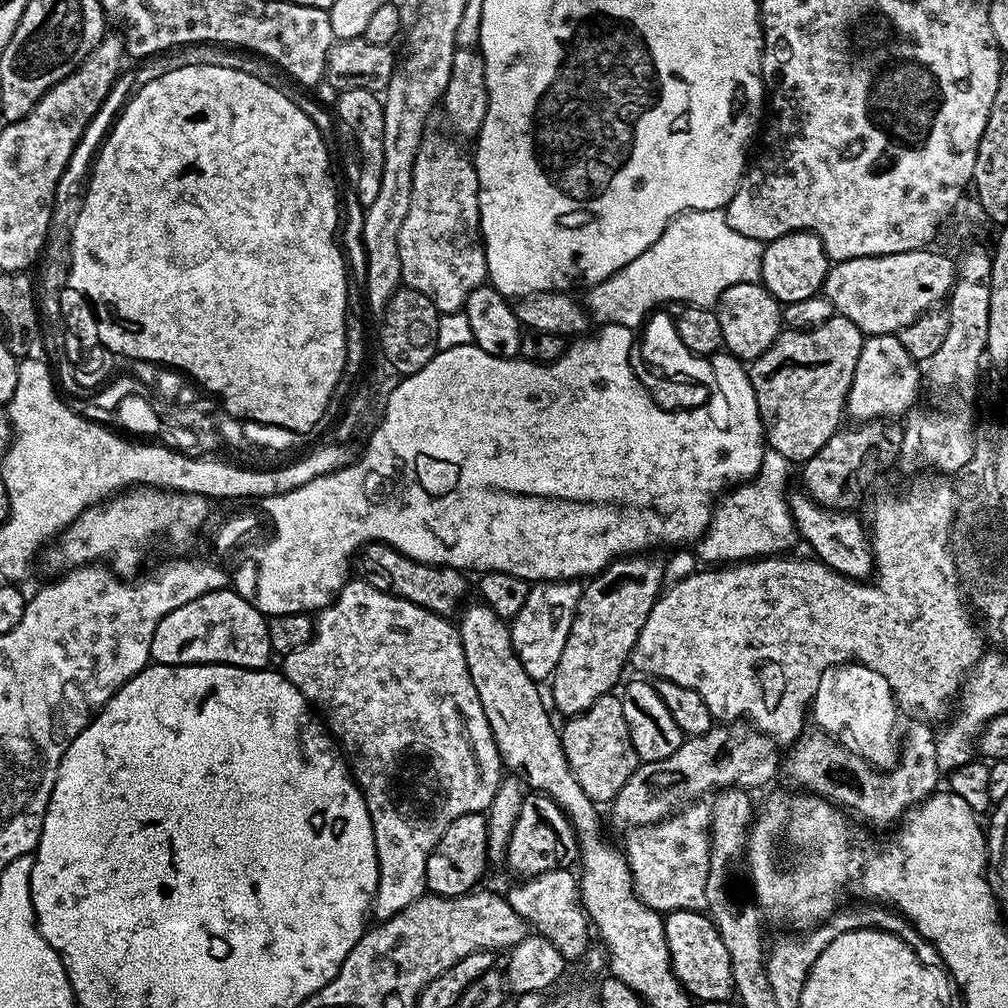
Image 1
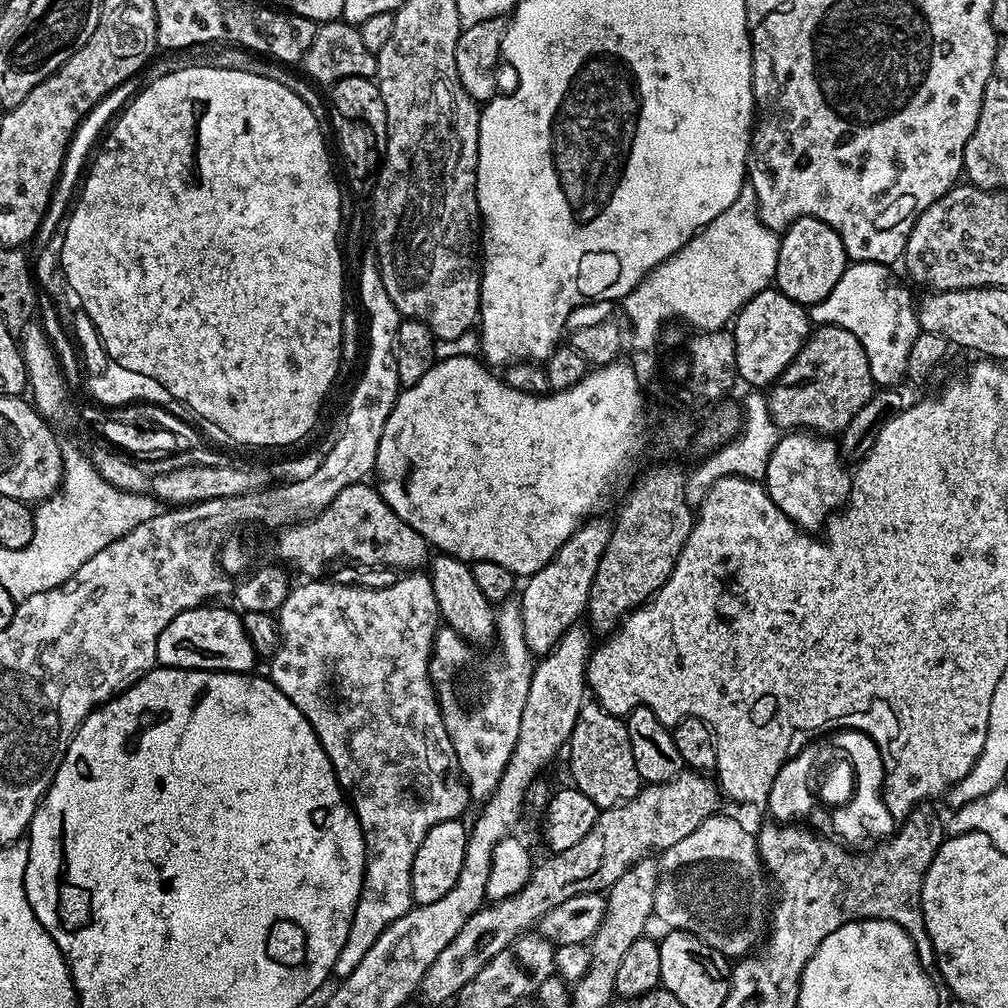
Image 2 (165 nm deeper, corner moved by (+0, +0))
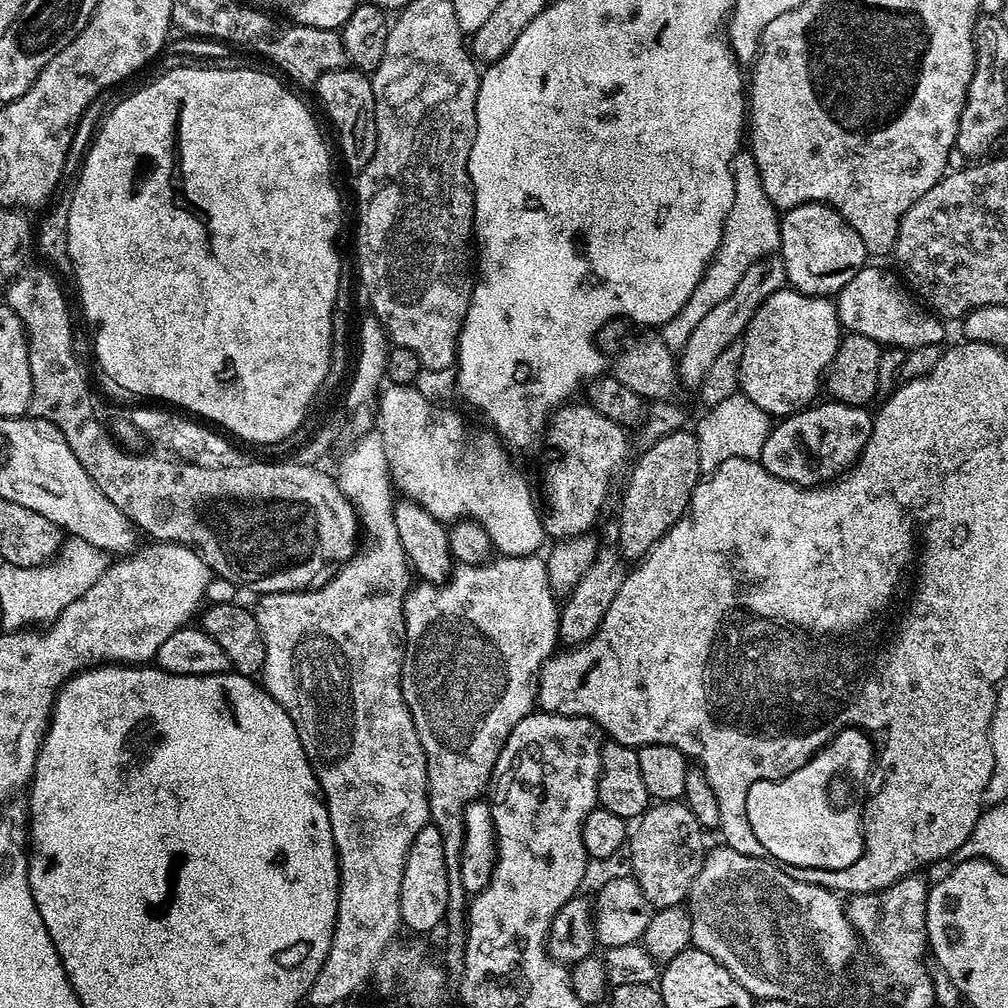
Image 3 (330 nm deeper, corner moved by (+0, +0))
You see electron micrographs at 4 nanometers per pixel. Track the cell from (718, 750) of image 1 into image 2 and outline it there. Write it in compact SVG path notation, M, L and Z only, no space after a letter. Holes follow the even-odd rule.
M685 770L675 780L661 784L644 784L640 792L615 808L603 809L600 817L590 826L586 838L580 839L570 850L552 852L549 860L535 865L532 876L523 890L505 900L498 900L479 908L474 915L454 934L454 939L434 962L422 978L418 989L419 999L428 1004L444 1004L456 1000L460 992L510 942L533 929L539 920L554 906L587 892L603 893L612 887L630 866L640 860L659 854L664 849L682 842L706 822L706 818L717 815L716 808L722 801L717 781L711 775Z

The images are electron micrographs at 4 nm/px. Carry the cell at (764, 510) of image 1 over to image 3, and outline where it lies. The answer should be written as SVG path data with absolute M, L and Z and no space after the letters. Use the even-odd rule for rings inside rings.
M737 392L704 413L706 413L704 418L700 419L698 426L694 428L701 473L713 472L722 462L734 457L759 459L774 423L768 412L762 410L760 406L755 406L744 393Z

